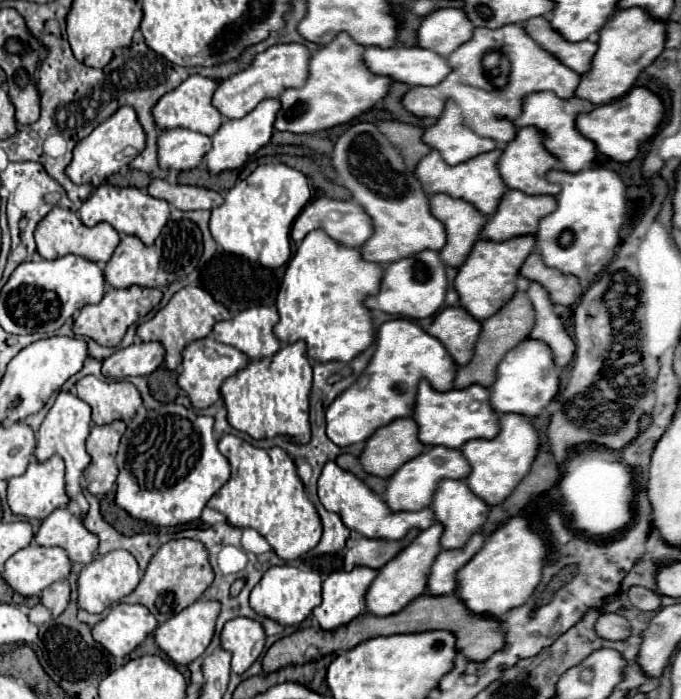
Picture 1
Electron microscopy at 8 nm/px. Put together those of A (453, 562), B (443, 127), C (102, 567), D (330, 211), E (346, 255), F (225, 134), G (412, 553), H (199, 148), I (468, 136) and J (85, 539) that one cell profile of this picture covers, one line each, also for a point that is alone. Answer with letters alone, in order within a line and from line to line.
A
B I
C
D
E
F
G
H
J

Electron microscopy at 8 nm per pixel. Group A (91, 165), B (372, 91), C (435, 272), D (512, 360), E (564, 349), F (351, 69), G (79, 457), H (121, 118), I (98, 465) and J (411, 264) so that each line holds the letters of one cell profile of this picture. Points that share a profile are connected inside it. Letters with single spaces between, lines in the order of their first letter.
A H
B F
C J
D
E
G
I

